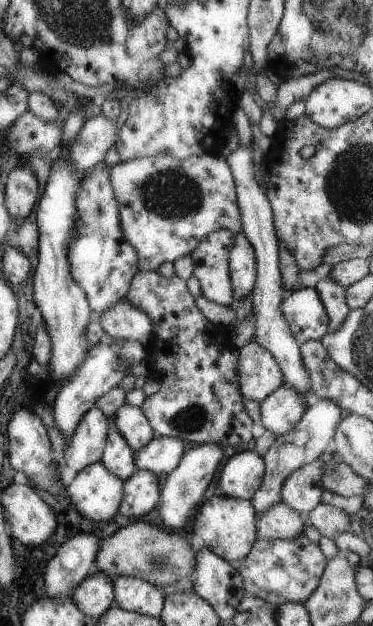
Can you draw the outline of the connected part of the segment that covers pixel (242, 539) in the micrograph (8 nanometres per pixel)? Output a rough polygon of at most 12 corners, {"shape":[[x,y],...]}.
{"shape":[[211,496],[193,519],[215,555],[243,559],[259,538],[251,500]]}

